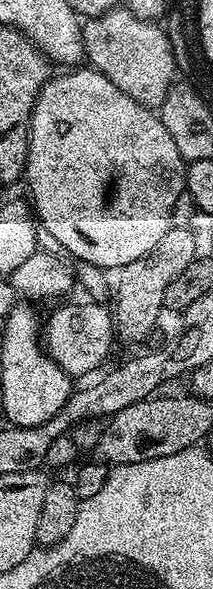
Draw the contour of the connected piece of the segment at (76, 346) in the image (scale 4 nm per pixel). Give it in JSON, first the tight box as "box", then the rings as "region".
{"box":[46,300,117,376],"region":[[[84,300],[81,306],[76,302],[68,302],[46,318],[48,355],[70,376],[88,374],[98,369],[107,360],[112,350],[112,337],[115,339],[117,334],[113,311],[107,305],[91,300]]]}

